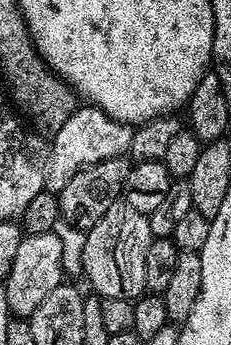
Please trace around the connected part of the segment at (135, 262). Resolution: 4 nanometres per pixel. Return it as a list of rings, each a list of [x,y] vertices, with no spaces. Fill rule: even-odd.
[[[123,200],[115,202],[110,208],[110,212],[106,212],[106,216],[102,216],[102,220],[98,220],[98,224],[94,224],[92,229],[84,235],[83,277],[88,277],[89,284],[97,290],[93,291],[101,299],[126,298],[135,300],[139,298],[146,290],[146,252],[152,239],[152,229],[148,223],[148,215],[138,212]]]

